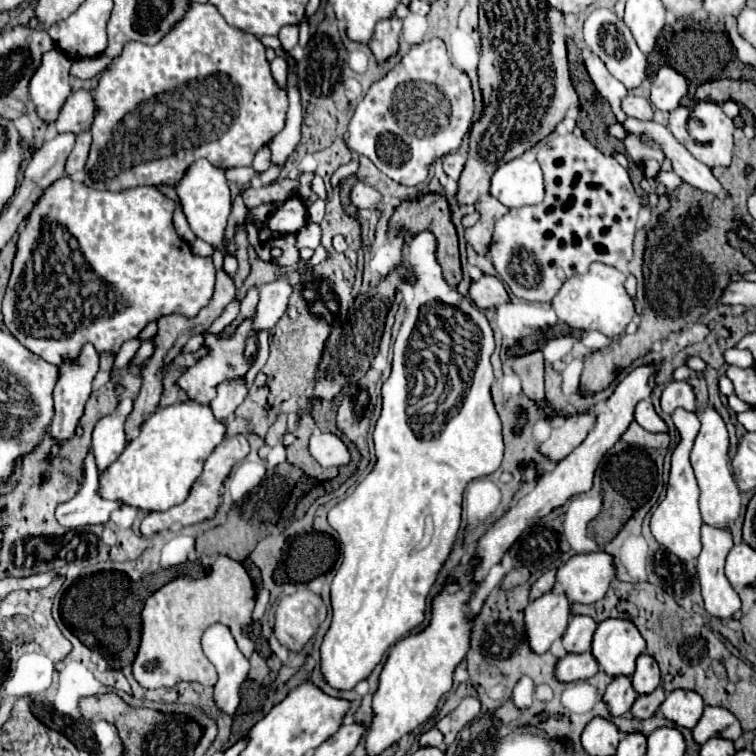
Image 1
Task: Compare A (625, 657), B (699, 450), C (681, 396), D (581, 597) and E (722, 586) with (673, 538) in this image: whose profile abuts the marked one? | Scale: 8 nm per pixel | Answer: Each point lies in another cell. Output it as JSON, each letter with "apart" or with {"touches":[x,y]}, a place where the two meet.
{"A":"apart","B":{"touches":[693,470]},"C":{"touches":[684,408]},"D":"apart","E":{"touches":[700,542]}}

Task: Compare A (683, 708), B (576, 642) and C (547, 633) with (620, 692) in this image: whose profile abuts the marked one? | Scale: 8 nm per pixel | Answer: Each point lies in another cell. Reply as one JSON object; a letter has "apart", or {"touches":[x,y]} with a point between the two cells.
{"A":"apart","B":"apart","C":"apart"}

